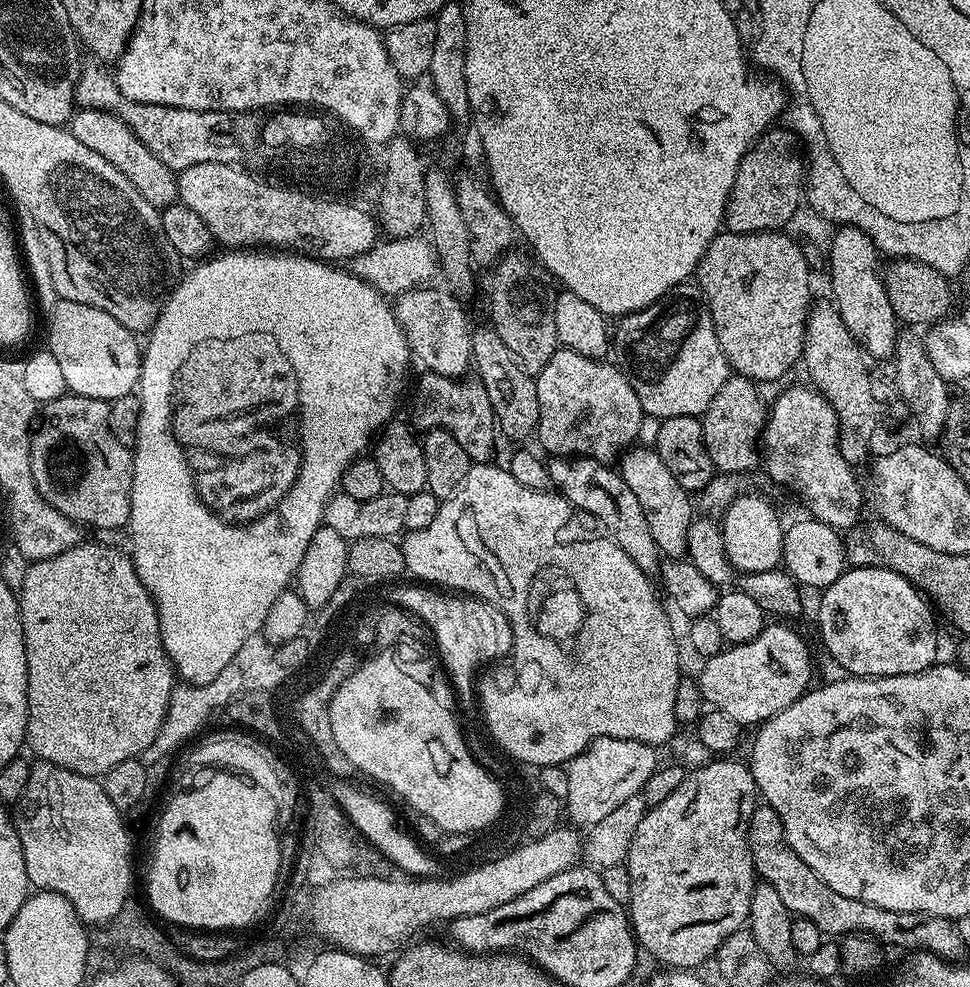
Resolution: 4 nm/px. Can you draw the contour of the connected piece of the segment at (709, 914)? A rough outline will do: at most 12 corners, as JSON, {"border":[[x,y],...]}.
{"border":[[712,758],[634,832],[626,905],[672,970],[745,927],[749,765]]}

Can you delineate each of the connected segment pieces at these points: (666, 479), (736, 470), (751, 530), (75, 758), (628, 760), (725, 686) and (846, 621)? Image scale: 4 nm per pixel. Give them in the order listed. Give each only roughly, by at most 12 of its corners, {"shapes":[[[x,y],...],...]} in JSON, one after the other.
{"shapes":[[[655,447],[618,460],[661,553],[688,550],[693,497]],[[729,375],[702,417],[713,469],[762,456],[766,400]],[[738,496],[720,537],[740,574],[777,571],[784,530],[770,501]],[[75,544],[18,590],[26,744],[103,778],[174,687],[132,557]],[[598,738],[568,761],[566,816],[601,822],[641,795],[657,749]],[[765,623],[707,657],[703,703],[759,726],[809,691],[808,644]],[[852,566],[820,640],[853,676],[937,663],[933,609],[889,568]]]}

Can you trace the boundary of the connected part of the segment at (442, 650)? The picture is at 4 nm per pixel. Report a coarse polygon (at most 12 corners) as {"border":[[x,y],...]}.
{"border":[[406,582],[392,599],[427,625],[459,709],[489,657],[512,649],[504,612]]}

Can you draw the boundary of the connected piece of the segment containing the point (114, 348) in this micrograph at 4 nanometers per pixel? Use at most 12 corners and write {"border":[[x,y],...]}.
{"border":[[57,299],[47,351],[68,392],[140,383],[141,341],[106,310]]}

